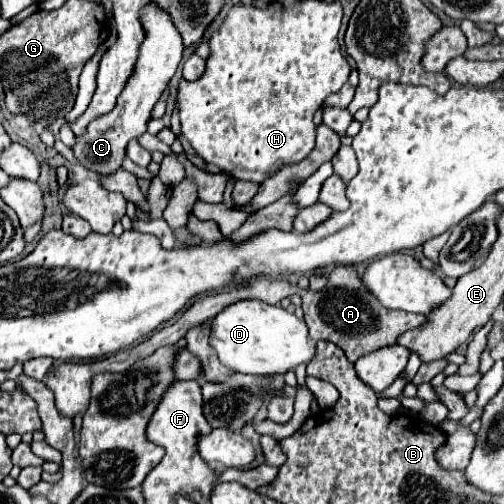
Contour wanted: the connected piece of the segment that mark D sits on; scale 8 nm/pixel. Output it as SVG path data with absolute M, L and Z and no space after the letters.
M258 299L236 301L212 317L208 327L210 347L232 371L278 375L298 367L300 363L308 363L314 357L314 345L310 345L306 323L280 305L270 305Z

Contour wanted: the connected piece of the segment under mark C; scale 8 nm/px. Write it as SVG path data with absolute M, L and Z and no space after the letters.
M148 3L146 7L140 9L140 25L144 31L144 39L138 51L134 71L128 77L128 83L120 93L116 107L110 113L94 119L88 125L86 133L78 137L76 145L72 147L76 159L86 169L96 171L98 175L110 175L112 171L116 171L122 165L128 141L146 133L146 121L150 119L150 111L158 101L160 93L164 91L166 83L170 81L170 77L176 73L178 63L182 59L182 49L184 49L182 35L172 23L172 15L168 15L168 11L164 11L158 3L156 5Z

